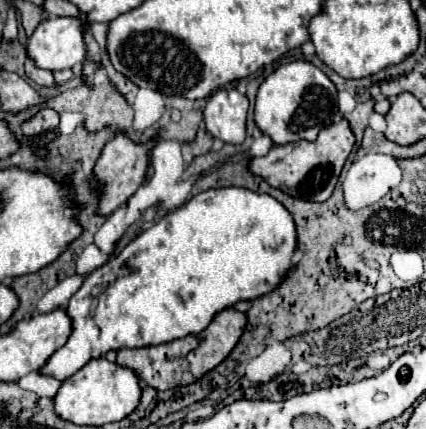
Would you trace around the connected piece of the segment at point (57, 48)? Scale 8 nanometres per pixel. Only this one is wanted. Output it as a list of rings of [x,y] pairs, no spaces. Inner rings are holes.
[[[85,16],[43,20],[27,40],[27,56],[37,68],[51,72],[81,64],[85,60],[81,22],[87,22]]]

